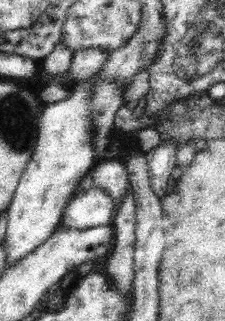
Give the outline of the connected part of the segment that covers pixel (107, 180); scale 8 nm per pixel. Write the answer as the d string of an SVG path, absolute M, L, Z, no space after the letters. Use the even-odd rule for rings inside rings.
M101 160L92 170L93 184L112 196L115 201L126 195L131 187L129 175L123 162Z

